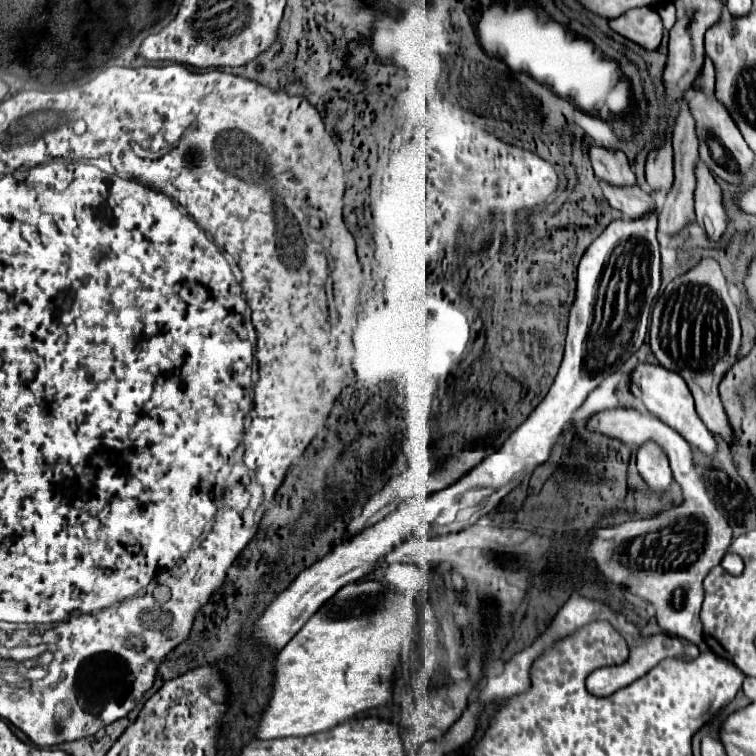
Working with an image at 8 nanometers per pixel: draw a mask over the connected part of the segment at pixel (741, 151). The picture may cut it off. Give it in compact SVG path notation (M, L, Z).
M693 88L689 94L689 110L693 112L695 118L695 132L699 138L699 158L709 166L709 170L713 174L717 174L719 178L731 182L731 184L739 184L739 166L745 172L749 168L749 164L753 162L753 152L747 146L747 142L743 140L739 128L735 126L733 118L729 116L727 108L713 96L707 96L701 88Z

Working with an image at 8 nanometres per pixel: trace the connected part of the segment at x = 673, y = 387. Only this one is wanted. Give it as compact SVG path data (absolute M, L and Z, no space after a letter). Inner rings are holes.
M637 364L635 370L631 372L631 382L629 382L629 390L633 396L639 394L641 402L645 404L645 408L649 412L653 412L661 422L669 424L673 430L681 432L681 436L685 436L685 440L703 450L705 454L713 454L717 448L717 442L713 438L713 434L707 430L707 426L703 424L703 420L697 416L695 412L695 404L693 404L693 396L685 384L685 380L681 380L681 376L677 376L677 372L671 372L663 366L653 366L653 364Z

